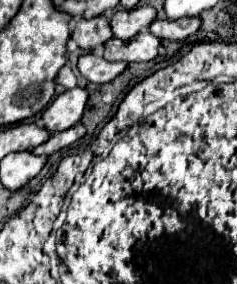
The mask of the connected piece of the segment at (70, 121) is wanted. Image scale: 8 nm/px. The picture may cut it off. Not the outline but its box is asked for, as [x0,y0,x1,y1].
[41,86,89,134]

